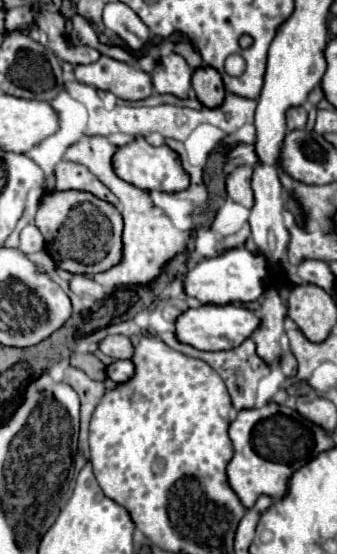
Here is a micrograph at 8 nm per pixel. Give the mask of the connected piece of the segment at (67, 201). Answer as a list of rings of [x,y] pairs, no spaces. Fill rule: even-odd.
[[[46,190],[38,202],[34,224],[46,238],[46,252],[54,264],[70,274],[98,274],[120,262],[122,216],[110,202],[90,192]]]

